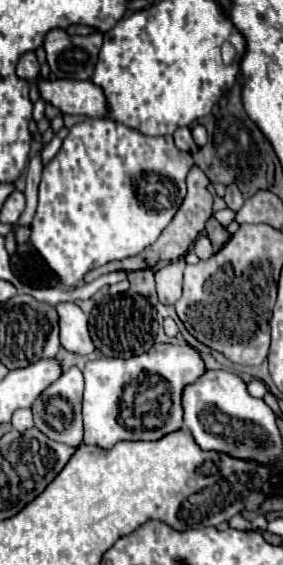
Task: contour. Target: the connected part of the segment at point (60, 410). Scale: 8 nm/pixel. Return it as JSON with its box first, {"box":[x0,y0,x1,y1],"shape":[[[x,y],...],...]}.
{"box":[32,366,84,448],"shape":[[[72,366],[70,370],[62,372],[62,376],[54,384],[50,384],[50,388],[46,388],[42,396],[38,396],[38,400],[32,404],[34,426],[50,440],[78,448],[82,444],[82,416],[80,416],[82,390],[84,390],[84,378],[78,366]]]}

